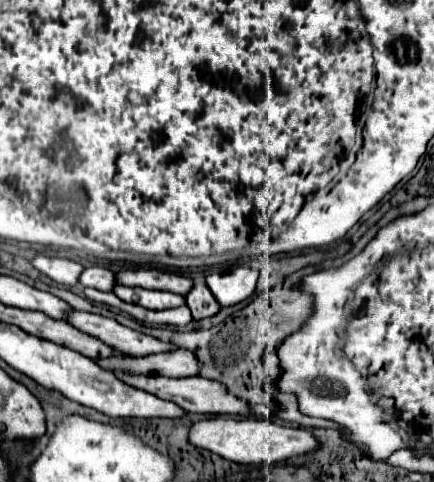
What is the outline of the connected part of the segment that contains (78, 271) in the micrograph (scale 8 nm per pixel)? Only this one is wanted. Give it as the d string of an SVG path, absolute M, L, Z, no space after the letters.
M38 255L32 261L32 265L40 273L44 273L52 281L56 281L58 285L66 285L66 287L74 287L84 271L84 267L76 261L62 259L62 257L46 257L46 255Z

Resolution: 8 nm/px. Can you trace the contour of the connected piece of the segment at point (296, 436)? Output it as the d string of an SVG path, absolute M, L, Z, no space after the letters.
M202 419L198 423L194 423L188 431L188 441L194 447L200 449L208 449L228 461L236 461L236 463L278 463L284 461L288 457L306 453L316 449L316 439L300 427L282 427L276 423L270 423L268 419Z

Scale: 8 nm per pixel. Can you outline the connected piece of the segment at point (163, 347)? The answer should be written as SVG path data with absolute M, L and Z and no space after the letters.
M68 311L66 323L70 323L74 329L96 337L98 341L104 341L114 351L120 351L122 355L152 355L152 353L162 353L162 351L172 351L176 349L170 343L162 343L150 335L132 331L124 325L120 325L114 319L106 319L102 315L94 313L84 313L84 311Z

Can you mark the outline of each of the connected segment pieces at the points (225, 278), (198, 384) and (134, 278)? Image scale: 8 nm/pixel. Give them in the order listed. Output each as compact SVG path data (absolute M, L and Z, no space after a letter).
M236 267L228 273L212 273L206 277L206 285L222 307L236 305L248 299L258 283L258 271L250 267Z
M116 373L120 379L124 379L124 383L148 391L160 399L172 401L176 405L180 405L184 411L188 413L210 413L210 415L252 415L250 407L244 401L236 401L230 393L224 393L224 389L220 389L220 385L216 385L214 381L204 381L202 377L184 377L184 379L170 379L170 377L156 377L156 375L126 375L126 373Z
M128 269L120 271L118 275L120 285L132 285L132 287L144 287L144 289L160 289L160 291L172 291L178 295L186 295L192 289L192 279L168 273L168 271L158 271L158 269Z

